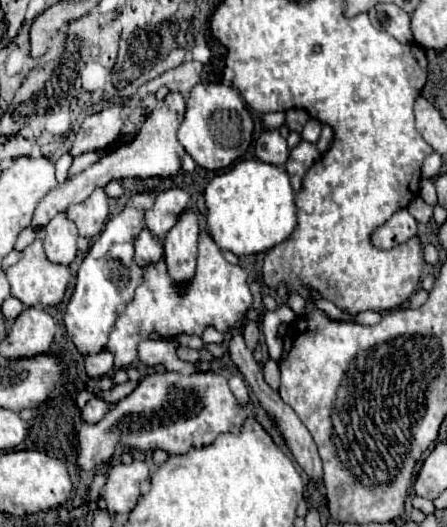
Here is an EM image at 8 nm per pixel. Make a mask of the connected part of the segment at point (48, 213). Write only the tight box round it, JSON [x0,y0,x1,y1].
[33,92,185,228]

